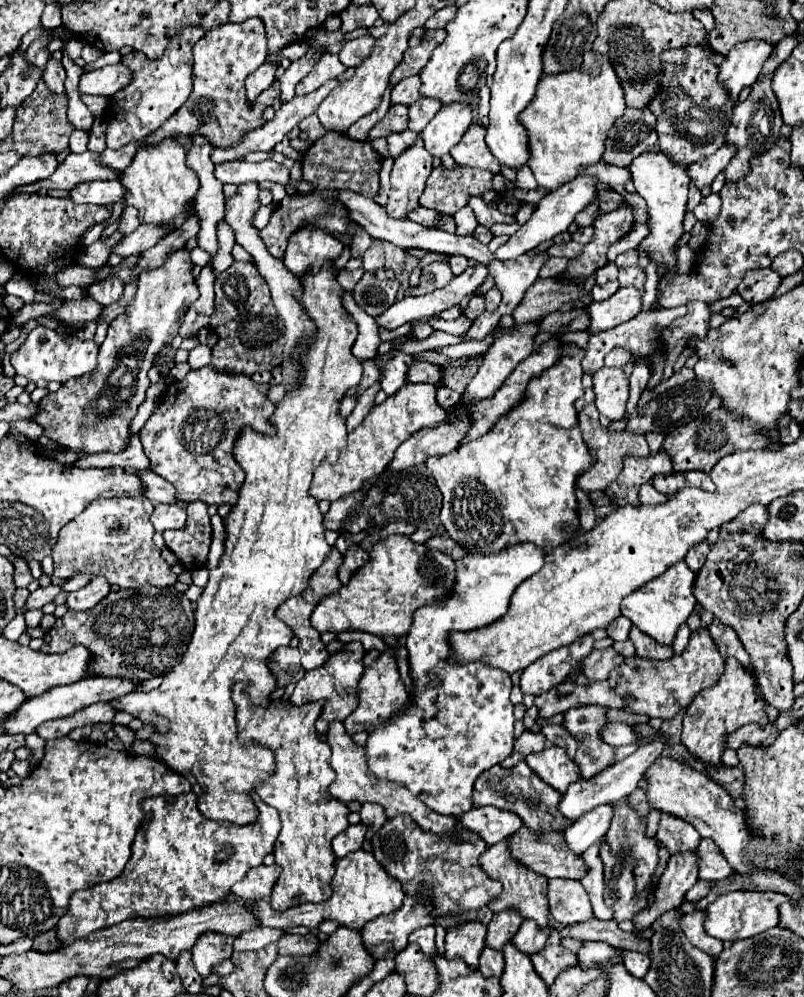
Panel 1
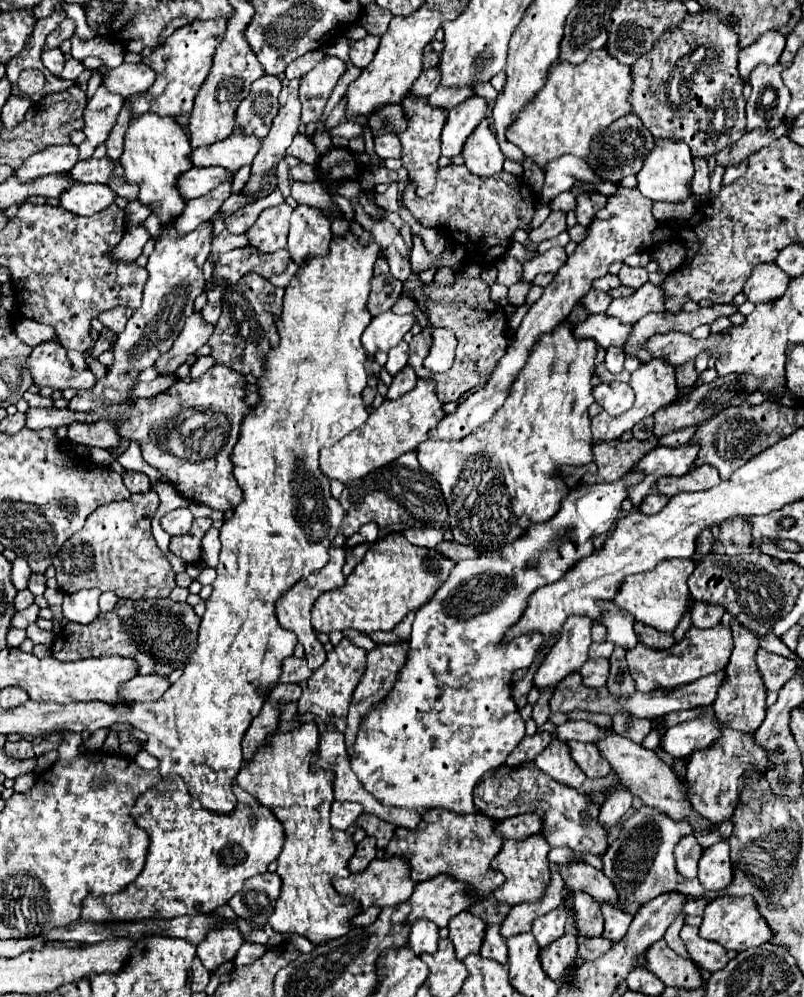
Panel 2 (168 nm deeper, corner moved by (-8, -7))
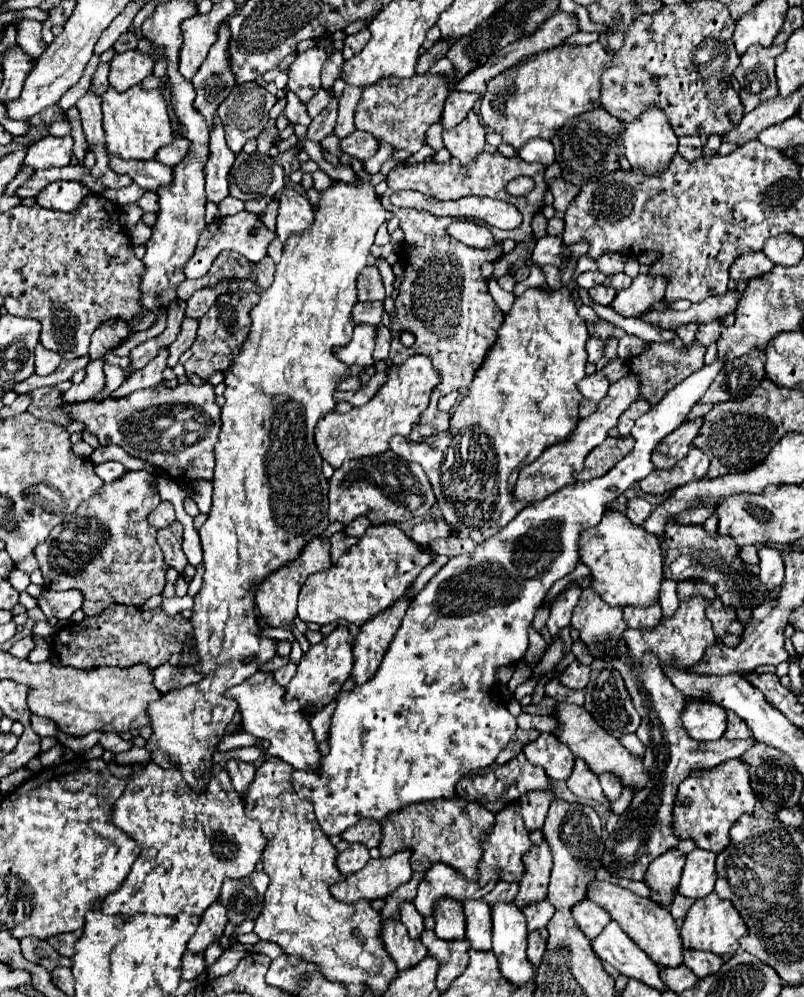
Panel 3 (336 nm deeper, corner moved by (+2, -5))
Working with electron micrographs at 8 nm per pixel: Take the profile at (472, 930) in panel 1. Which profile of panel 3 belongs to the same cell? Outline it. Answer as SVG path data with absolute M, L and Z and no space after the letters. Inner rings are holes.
M440 900L436 904L436 936L442 940L462 940L464 930L466 930L466 920L464 920L464 910L462 904L456 900Z

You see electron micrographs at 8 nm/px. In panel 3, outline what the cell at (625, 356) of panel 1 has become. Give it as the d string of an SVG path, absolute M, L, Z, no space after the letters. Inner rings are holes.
M590 336L588 338L588 344L586 344L586 354L588 354L588 362L598 362L600 360L600 356L604 354L602 352L602 348L604 348L604 342L600 340L600 338L594 338L594 336Z

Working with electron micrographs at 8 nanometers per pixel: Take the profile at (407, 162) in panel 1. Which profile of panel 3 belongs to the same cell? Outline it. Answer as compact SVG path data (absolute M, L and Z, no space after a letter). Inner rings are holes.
M430 72L410 76L408 80L380 80L380 84L362 90L362 98L354 110L354 126L392 144L396 150L418 152L424 146L424 132L440 118L448 92L448 80Z

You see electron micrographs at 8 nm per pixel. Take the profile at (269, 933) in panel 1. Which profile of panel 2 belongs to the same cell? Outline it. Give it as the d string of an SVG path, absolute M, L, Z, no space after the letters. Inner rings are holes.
M246 942L240 952L236 954L236 960L234 964L236 966L244 966L244 964L250 964L254 960L258 960L262 954L266 952L266 946L264 944L254 944L254 942Z

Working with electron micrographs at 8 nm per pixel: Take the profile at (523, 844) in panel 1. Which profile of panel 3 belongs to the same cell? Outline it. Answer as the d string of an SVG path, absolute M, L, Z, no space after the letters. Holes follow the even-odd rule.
M596 882L590 886L588 890L588 898L596 904L600 904L602 908L606 908L612 918L620 924L620 928L624 928L624 932L662 968L676 968L680 964L684 964L682 960L682 950L684 950L684 944L680 940L680 934L678 934L678 928L674 924L674 918L672 914L658 906L656 902L652 902L650 898L642 898L642 896L636 896L634 892L630 890L624 890L620 886L614 886L614 884L608 884L608 882Z

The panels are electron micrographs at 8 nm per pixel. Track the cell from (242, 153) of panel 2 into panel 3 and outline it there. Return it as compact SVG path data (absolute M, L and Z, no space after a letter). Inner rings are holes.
M174 136L172 144L160 148L160 152L156 152L156 160L158 160L158 162L164 162L164 164L168 164L168 166L174 166L174 164L178 164L178 162L186 156L188 146L190 146L188 140L180 138L180 136Z

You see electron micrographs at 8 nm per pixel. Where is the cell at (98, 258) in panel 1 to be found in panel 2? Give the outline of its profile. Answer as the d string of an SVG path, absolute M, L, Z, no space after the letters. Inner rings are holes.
M142 226L128 228L124 238L120 240L120 244L116 244L110 250L110 258L114 262L134 262L142 254L142 248L148 242L148 238L150 238L150 234Z

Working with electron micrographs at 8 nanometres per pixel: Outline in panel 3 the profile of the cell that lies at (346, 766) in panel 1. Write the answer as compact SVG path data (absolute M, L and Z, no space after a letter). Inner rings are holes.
M258 670L242 684L230 688L226 696L238 702L238 708L242 712L242 730L260 740L266 740L270 744L268 746L270 756L288 762L296 770L314 770L320 764L320 754L308 718L302 714L302 708L296 698L292 698L290 702L284 700L286 688L276 684L272 672Z

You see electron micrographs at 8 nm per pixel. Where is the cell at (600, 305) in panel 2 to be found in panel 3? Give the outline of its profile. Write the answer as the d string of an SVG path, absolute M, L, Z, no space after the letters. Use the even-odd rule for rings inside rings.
M600 284L600 286L596 286L596 288L590 290L592 300L598 302L598 304L604 304L604 306L610 306L612 300L616 298L616 294L618 294L618 290L612 290L612 288L604 286L604 284Z

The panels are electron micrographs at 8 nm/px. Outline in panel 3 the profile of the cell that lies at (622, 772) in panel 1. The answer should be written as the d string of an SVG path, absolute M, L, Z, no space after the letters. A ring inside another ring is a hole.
M688 702L682 712L682 724L688 736L700 742L718 740L726 730L726 710L712 702Z

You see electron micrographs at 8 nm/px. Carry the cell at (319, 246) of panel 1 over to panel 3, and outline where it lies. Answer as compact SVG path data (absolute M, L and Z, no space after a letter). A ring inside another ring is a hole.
M284 188L276 196L278 208L278 222L276 222L276 236L286 242L286 238L294 232L304 232L314 222L314 208L312 204L296 190Z

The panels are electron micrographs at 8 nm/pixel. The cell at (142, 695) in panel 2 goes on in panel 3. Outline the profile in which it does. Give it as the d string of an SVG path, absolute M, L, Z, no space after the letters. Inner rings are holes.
M170 662L154 668L154 684L162 694L168 694L176 688L184 688L202 680L202 674L194 666L172 666Z

